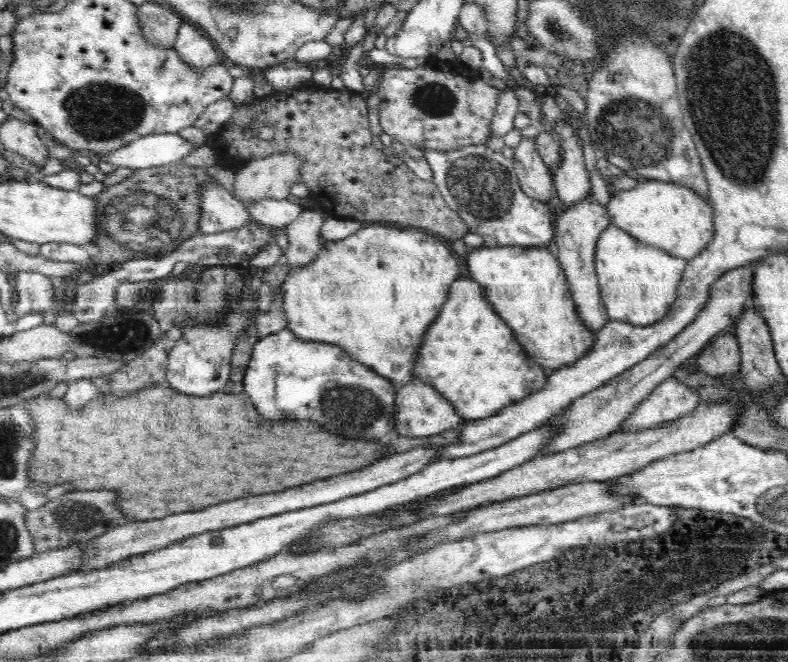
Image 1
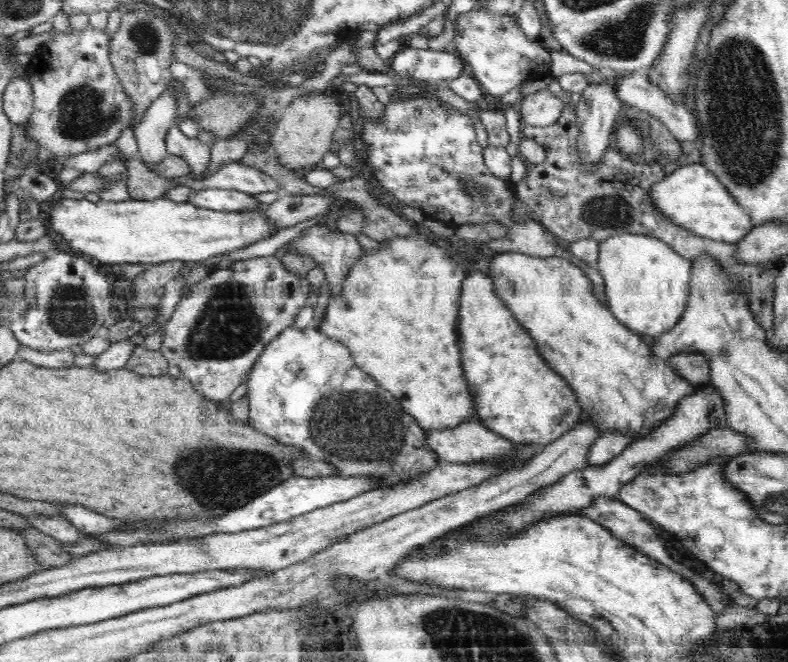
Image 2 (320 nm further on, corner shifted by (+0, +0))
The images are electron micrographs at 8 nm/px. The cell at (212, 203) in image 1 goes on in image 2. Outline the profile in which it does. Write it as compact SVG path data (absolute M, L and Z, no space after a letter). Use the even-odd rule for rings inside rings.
M177 124L167 128L165 143L169 154L180 156L190 164L194 178L208 178L212 143L201 142L198 137L189 138L180 131Z

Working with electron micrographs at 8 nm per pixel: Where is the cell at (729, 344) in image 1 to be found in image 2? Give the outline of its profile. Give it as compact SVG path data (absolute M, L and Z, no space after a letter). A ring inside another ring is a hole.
M678 353L668 359L668 364L693 386L708 383L711 367L704 355Z

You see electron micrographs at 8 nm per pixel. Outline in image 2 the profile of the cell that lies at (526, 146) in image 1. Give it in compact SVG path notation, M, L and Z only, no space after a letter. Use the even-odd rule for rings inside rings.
M547 87L523 98L520 117L527 126L547 127L559 119L563 106L562 100Z

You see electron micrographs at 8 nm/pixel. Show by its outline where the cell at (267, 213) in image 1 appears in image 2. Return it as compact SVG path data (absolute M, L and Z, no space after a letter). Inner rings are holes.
M209 188L191 192L187 201L200 208L226 212L246 212L259 209L262 205L247 192L224 188Z

